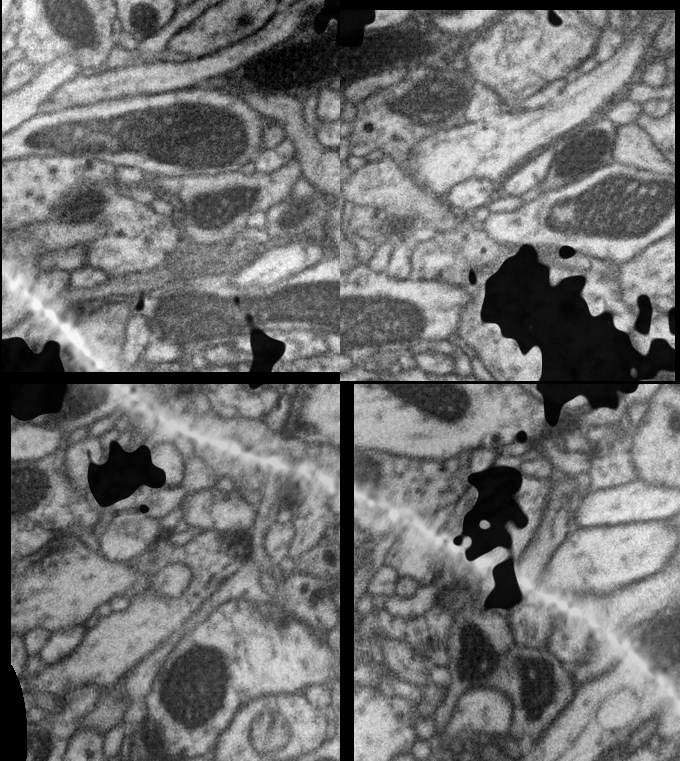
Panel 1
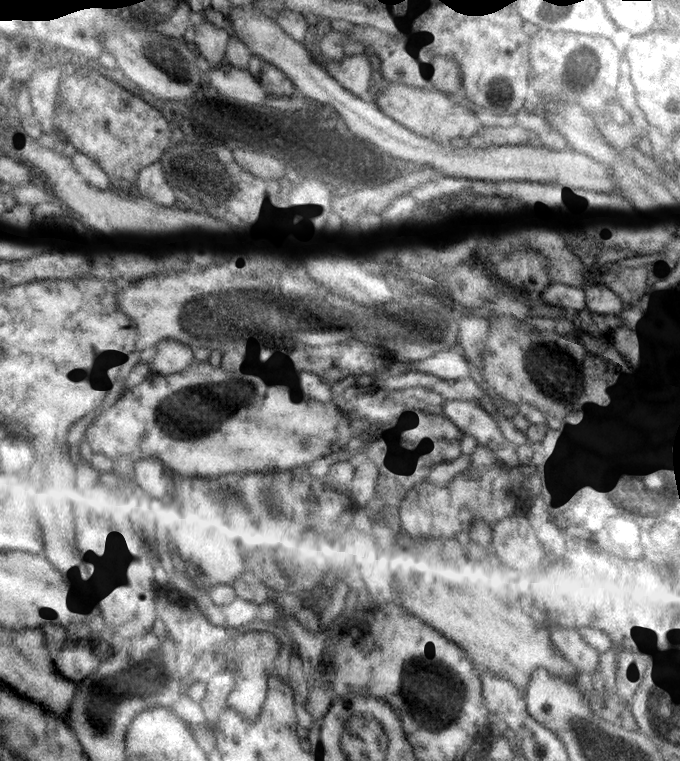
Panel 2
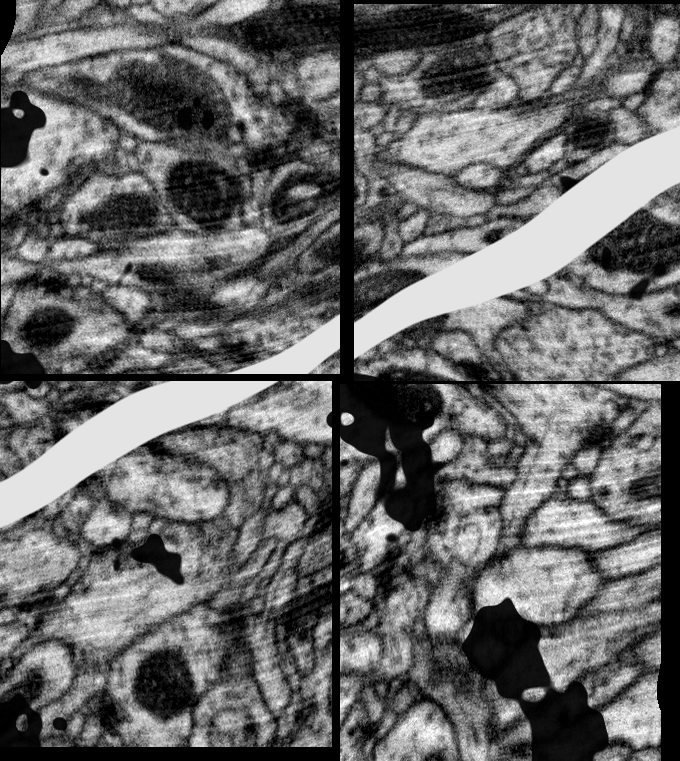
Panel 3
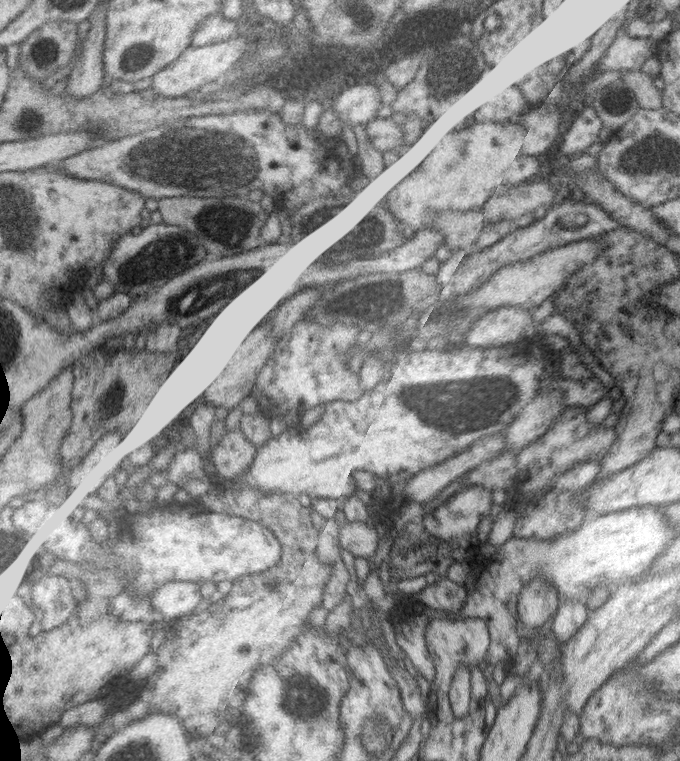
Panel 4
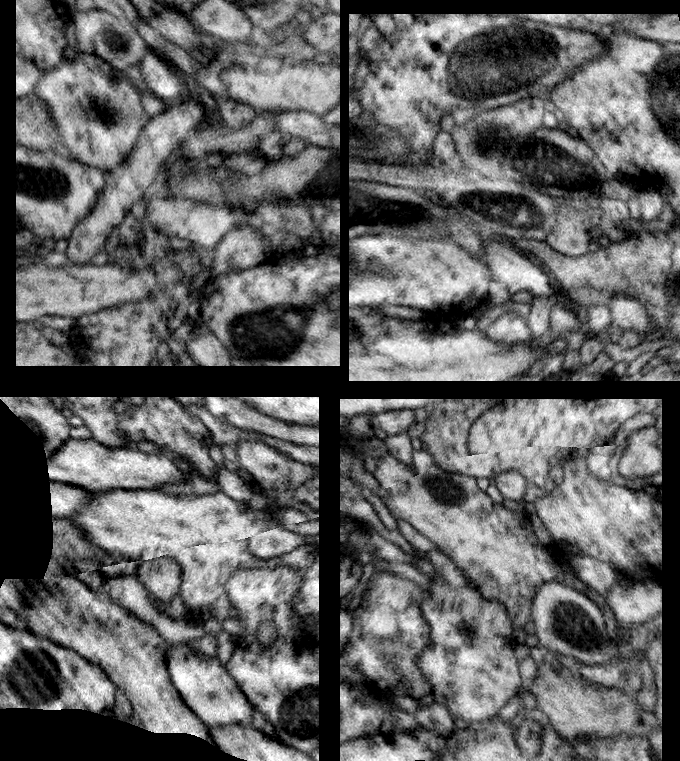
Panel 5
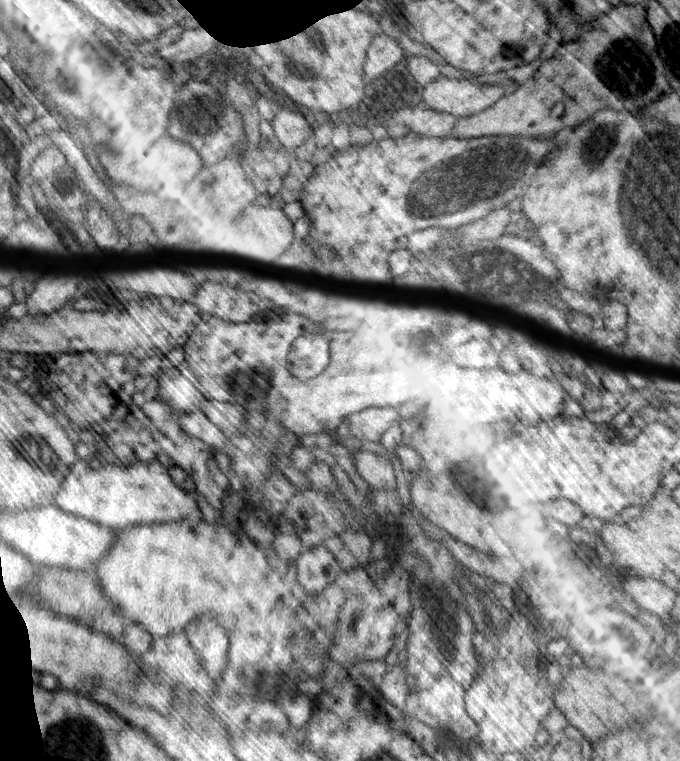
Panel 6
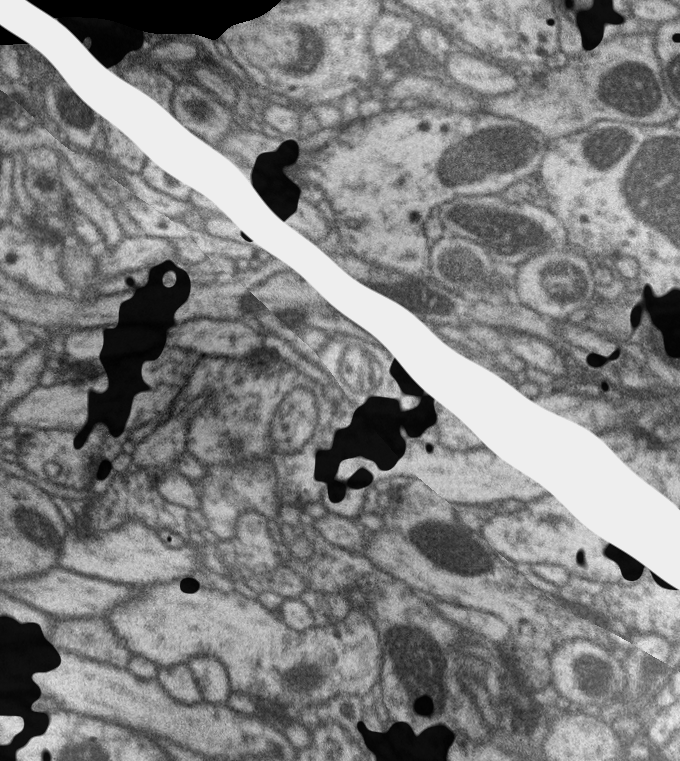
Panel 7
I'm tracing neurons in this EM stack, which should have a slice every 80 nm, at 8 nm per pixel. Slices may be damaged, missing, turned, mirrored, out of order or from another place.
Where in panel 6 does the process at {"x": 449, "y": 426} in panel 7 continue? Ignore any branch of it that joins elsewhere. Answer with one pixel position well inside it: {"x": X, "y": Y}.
{"x": 479, "y": 354}

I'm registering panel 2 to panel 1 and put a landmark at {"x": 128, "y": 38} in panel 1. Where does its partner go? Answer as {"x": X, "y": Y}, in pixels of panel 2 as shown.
{"x": 517, "y": 115}

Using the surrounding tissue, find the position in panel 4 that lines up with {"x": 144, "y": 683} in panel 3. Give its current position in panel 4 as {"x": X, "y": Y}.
{"x": 282, "y": 700}

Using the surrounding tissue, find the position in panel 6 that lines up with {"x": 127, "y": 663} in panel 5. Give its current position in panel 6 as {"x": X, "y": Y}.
{"x": 176, "y": 732}

